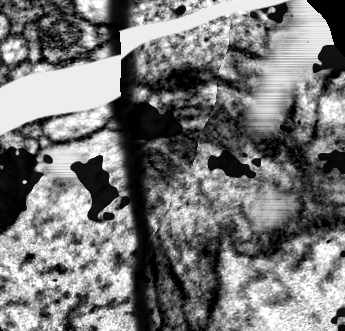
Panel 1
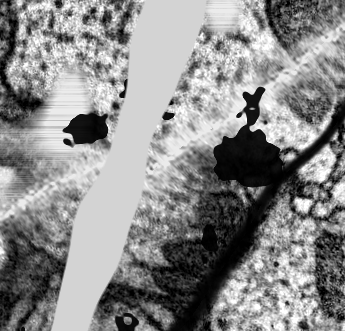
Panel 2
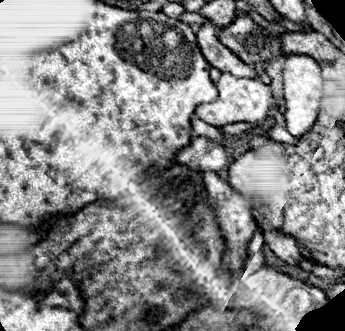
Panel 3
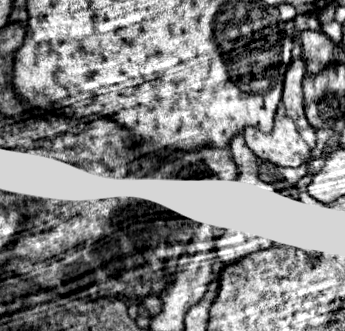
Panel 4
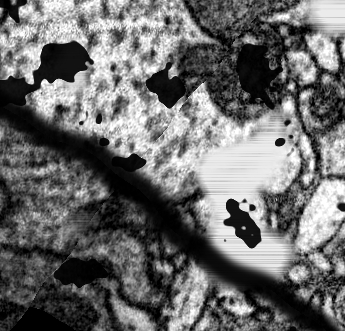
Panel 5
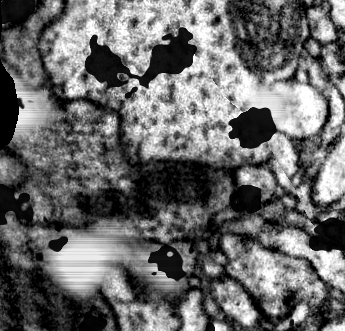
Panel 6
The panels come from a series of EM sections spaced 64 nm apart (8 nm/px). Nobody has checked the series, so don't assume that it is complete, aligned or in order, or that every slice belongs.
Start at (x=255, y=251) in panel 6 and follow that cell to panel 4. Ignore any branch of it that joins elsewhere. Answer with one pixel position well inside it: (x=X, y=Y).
(x=275, y=299)

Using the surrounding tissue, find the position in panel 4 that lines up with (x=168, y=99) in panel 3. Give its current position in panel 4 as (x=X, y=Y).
(x=228, y=94)

